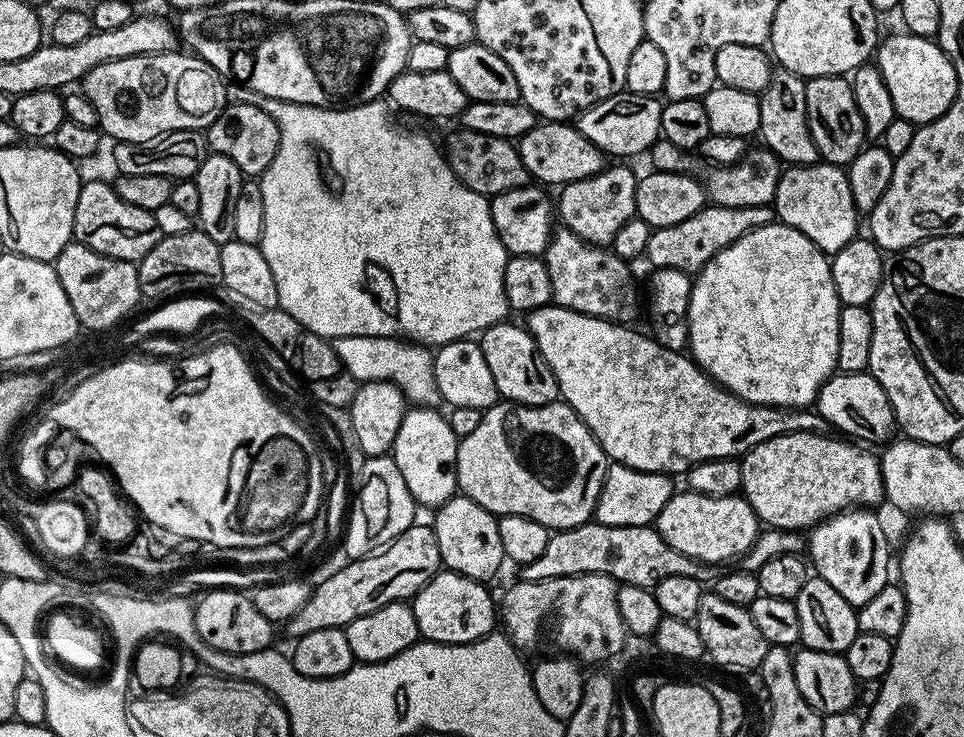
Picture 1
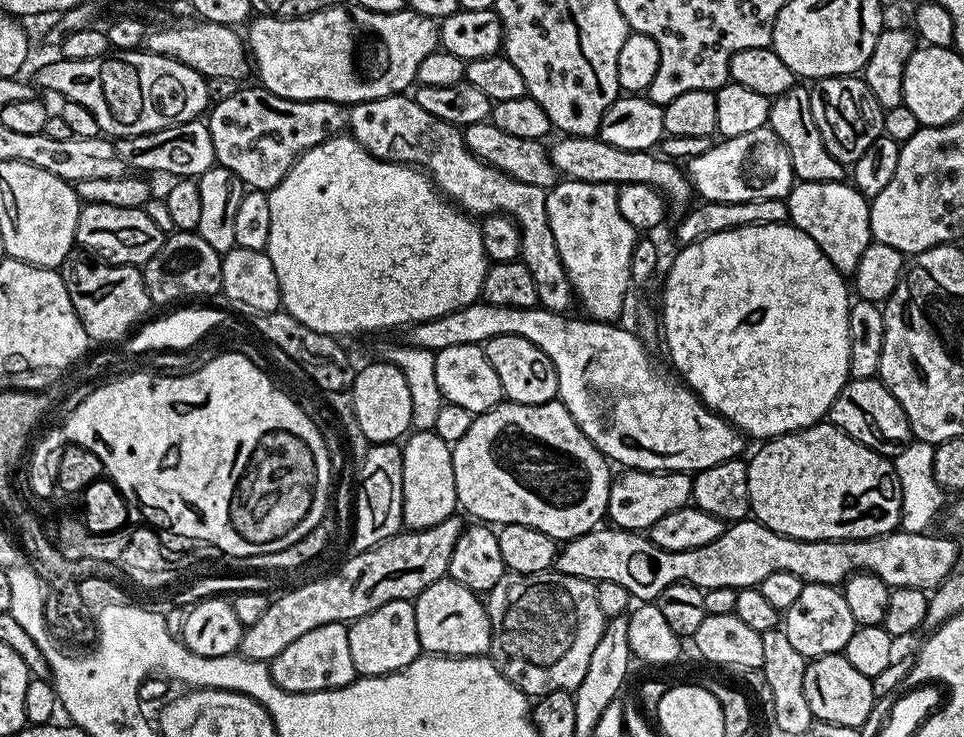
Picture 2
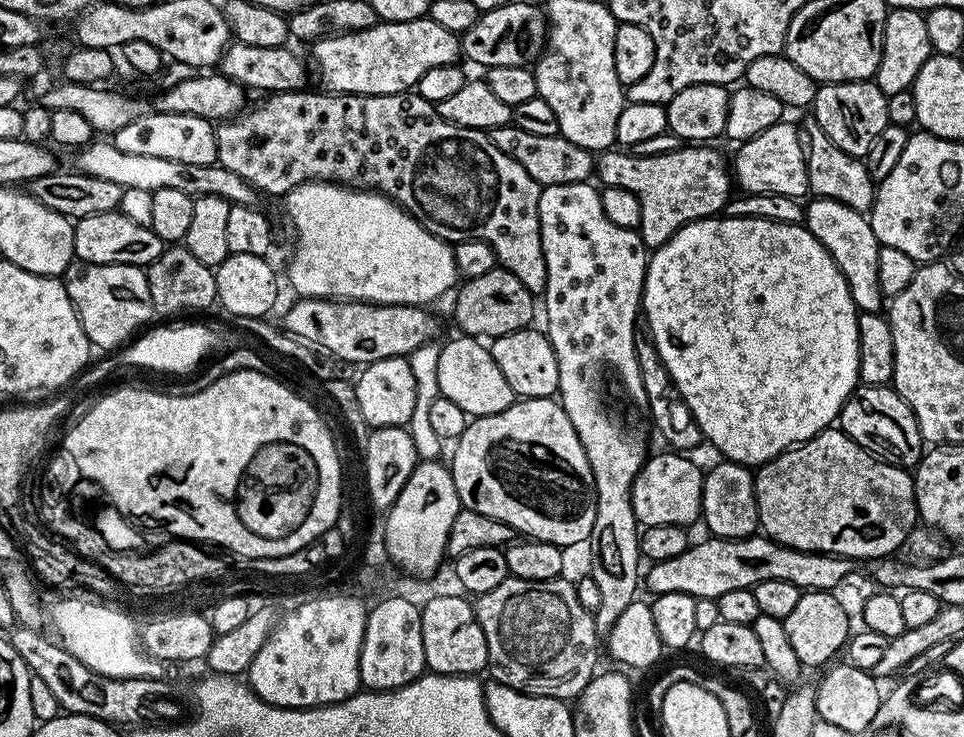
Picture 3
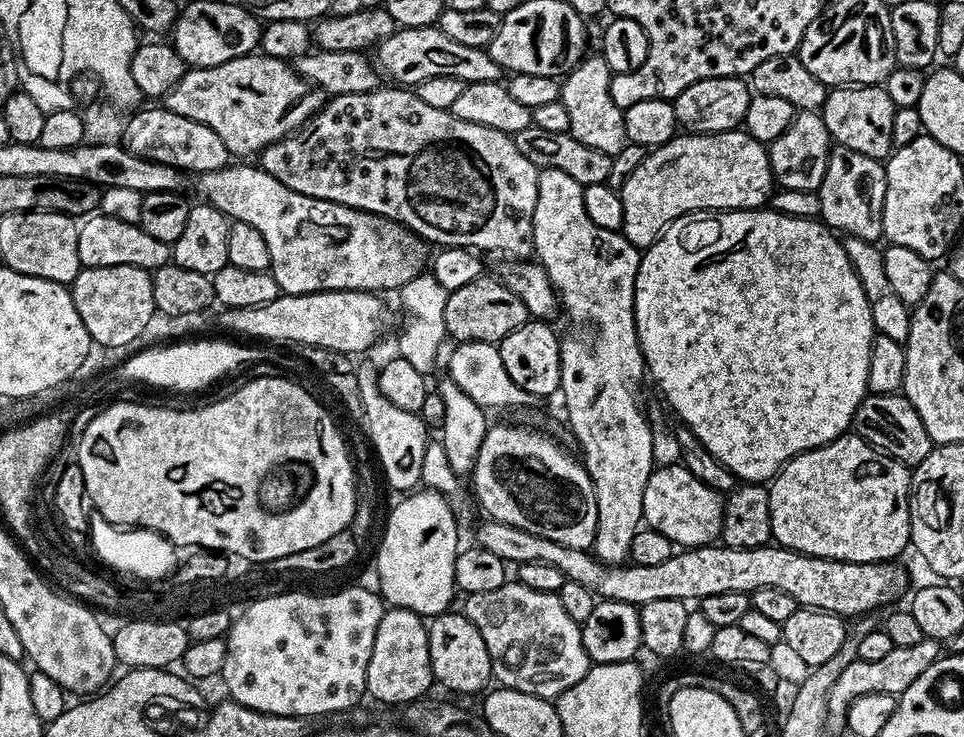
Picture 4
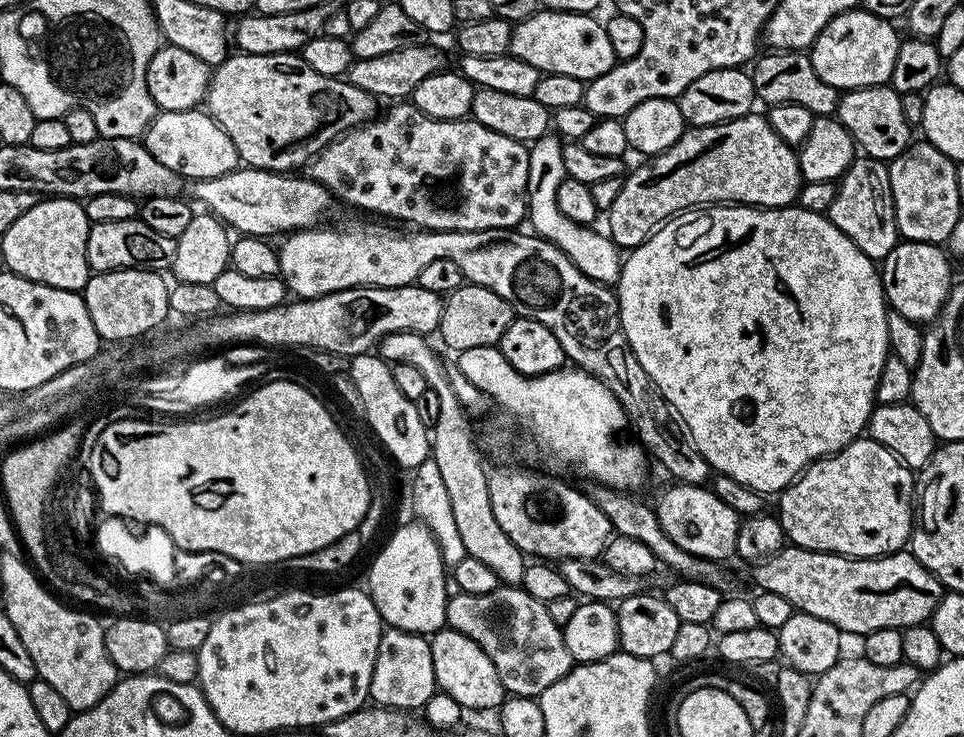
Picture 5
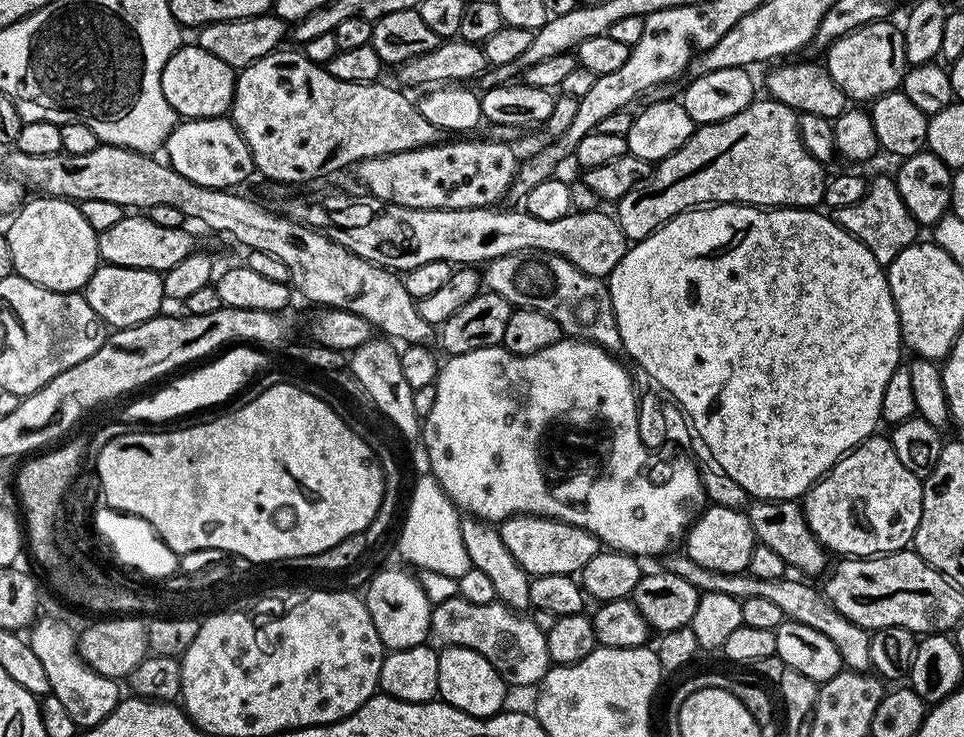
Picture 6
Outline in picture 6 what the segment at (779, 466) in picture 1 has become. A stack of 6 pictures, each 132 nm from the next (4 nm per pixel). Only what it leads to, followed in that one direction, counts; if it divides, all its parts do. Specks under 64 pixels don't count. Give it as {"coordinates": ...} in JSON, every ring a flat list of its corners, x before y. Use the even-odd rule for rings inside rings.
{"coordinates":[[873,434,848,452,802,497,804,518,817,542,840,558,883,556,907,549,922,518,924,485,894,454,887,435]]}

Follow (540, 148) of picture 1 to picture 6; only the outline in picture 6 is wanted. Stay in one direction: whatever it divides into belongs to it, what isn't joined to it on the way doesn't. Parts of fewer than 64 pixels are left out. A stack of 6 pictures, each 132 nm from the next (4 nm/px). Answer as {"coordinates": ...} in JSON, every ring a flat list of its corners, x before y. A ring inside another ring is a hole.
{"coordinates":[[771,98,753,99,746,110,726,118,722,122,701,124,693,131,692,137,674,154,659,161,652,174,642,181,630,194,615,201,614,215,622,234,629,242,645,240,680,212,689,208,713,204,751,204,765,210,770,208,815,209,824,199,826,183,825,165,818,163,802,146,798,130,798,114,790,106]]}

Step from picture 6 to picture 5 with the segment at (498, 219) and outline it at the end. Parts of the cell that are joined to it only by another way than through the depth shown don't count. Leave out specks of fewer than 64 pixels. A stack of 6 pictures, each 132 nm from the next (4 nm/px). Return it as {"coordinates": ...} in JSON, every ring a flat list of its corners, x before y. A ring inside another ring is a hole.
{"coordinates":[[241,166,233,170,230,174,222,174,218,178,206,178,195,181,191,185,191,199,197,205,205,204,207,211,224,221,229,229,245,236,263,236,265,238,275,237,275,232,279,234,291,234,306,228,315,228,321,223,320,220,334,205,334,197,317,180,309,178,307,175,289,174,287,172,271,172,261,168,250,168]]}

